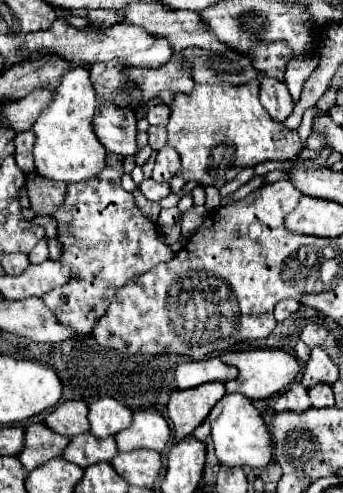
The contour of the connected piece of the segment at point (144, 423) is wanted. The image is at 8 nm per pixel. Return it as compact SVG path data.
M139 411L133 415L133 423L129 429L115 435L119 451L135 451L135 449L153 449L161 453L171 437L171 429L167 421L153 411Z

